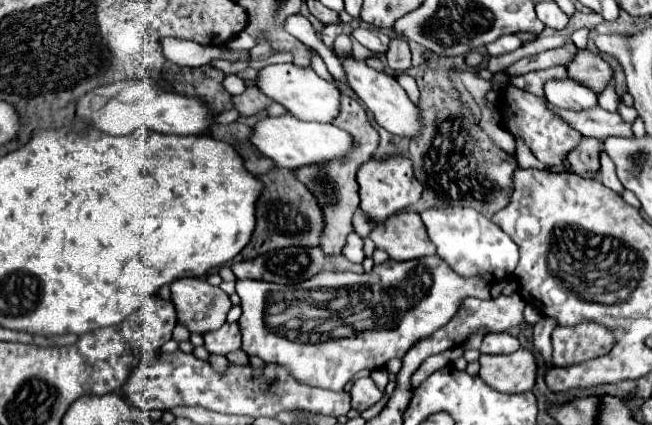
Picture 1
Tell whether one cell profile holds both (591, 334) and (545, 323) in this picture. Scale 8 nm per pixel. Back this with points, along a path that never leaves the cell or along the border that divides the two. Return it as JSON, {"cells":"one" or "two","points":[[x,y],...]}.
{"cells":"two","points":[[554,368],[554,363],[552,360],[553,348],[551,335],[553,329],[555,329],[555,327],[557,327],[558,324]]}

